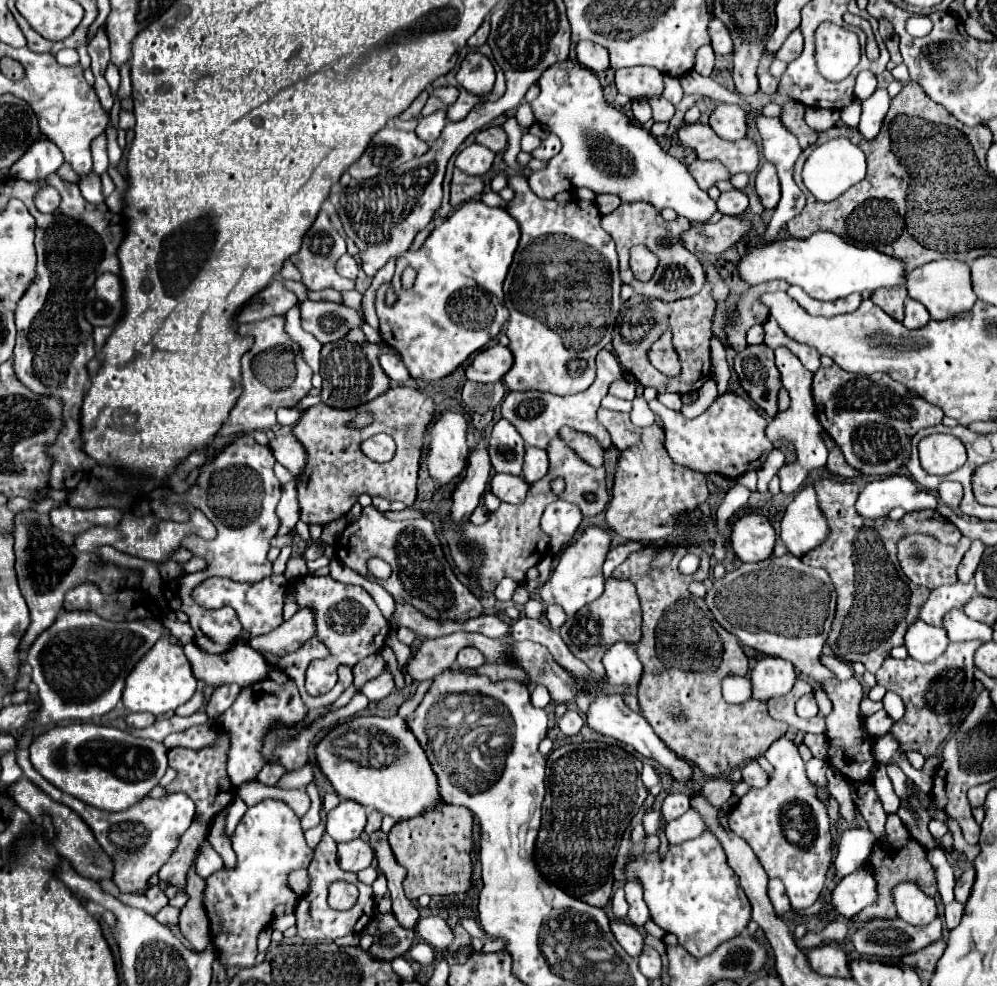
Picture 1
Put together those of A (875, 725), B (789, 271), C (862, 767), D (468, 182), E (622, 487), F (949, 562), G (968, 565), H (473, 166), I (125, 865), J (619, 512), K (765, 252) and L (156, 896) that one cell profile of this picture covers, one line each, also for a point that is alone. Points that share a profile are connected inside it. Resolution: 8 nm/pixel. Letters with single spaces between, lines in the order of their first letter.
A
B K
C
D
E J
F
G
H
I
L

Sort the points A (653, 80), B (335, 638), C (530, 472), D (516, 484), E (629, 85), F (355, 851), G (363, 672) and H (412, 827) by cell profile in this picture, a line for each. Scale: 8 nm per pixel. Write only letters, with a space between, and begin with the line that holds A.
A E
B
C
D
F
G
H

